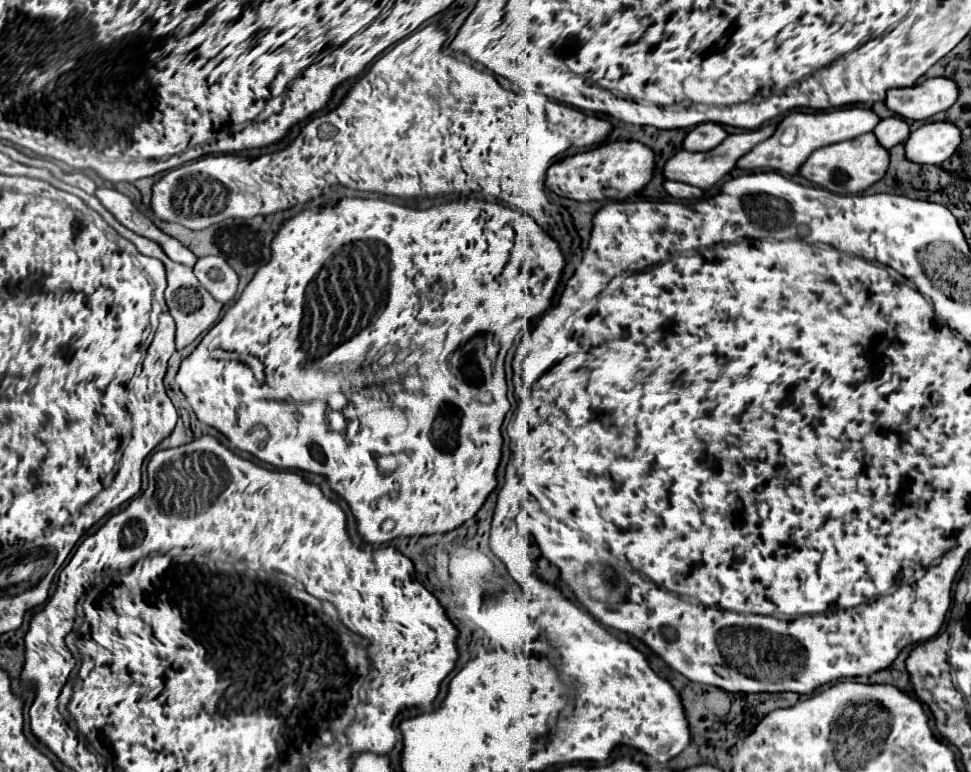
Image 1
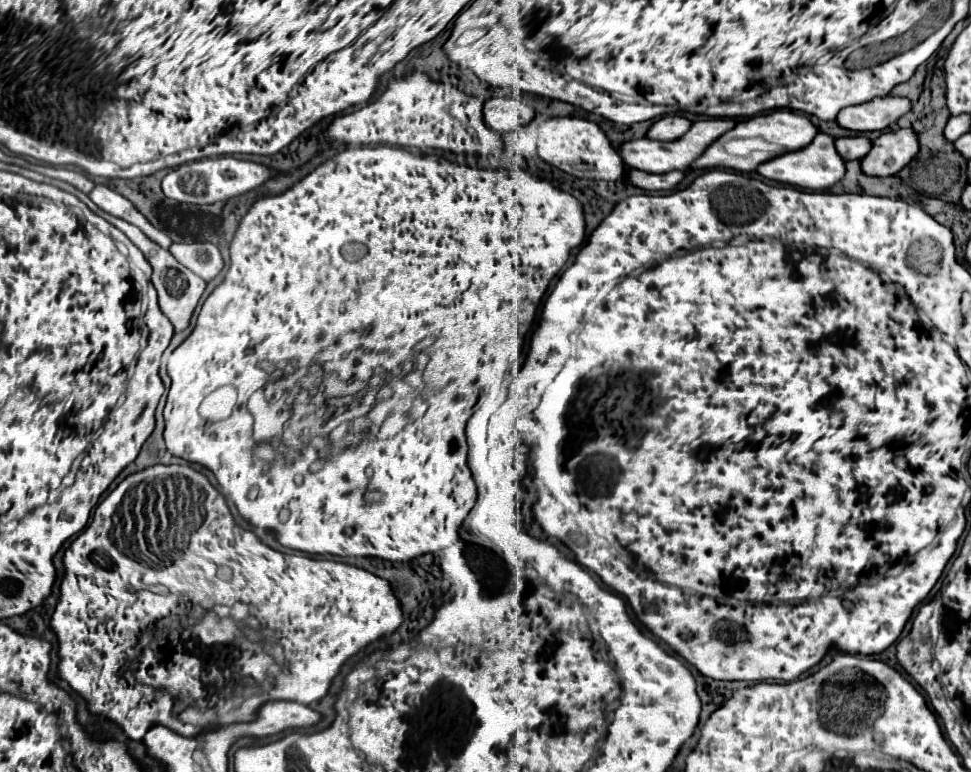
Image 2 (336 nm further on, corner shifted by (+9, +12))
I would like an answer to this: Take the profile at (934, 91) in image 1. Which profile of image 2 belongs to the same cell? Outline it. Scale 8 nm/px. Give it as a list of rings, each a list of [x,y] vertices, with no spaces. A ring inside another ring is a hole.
[[[878,97],[868,103],[852,105],[840,111],[838,123],[850,131],[884,131],[886,127],[892,127],[902,115],[906,115],[912,109],[910,99],[906,97]]]

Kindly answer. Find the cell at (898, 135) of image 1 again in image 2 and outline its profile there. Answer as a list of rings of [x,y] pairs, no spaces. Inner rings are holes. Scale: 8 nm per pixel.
[[[852,135],[852,137],[840,137],[836,139],[836,149],[842,155],[842,159],[862,159],[872,147],[872,141],[864,135]]]

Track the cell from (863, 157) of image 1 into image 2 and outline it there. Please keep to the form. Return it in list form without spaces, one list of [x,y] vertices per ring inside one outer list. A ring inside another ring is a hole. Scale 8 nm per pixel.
[[[818,133],[816,139],[808,145],[802,147],[800,151],[792,151],[786,155],[780,155],[768,163],[762,163],[756,169],[762,177],[772,179],[772,181],[780,181],[780,183],[788,183],[800,189],[810,189],[810,191],[820,191],[820,189],[828,189],[834,183],[838,183],[844,175],[846,175],[846,161],[840,157],[840,153],[834,147],[834,137],[828,133]]]

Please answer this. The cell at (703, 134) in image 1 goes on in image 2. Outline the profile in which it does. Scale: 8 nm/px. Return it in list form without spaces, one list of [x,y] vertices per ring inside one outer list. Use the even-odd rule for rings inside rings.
[[[666,115],[662,119],[658,119],[650,131],[648,137],[656,139],[656,141],[676,141],[680,139],[688,129],[692,127],[692,123],[686,117],[680,115]]]

